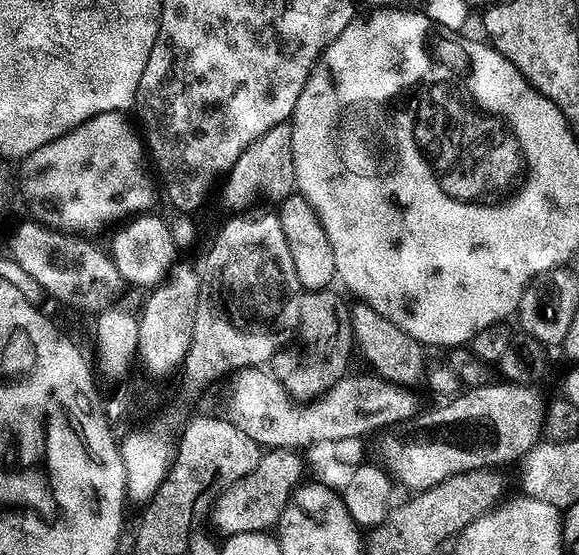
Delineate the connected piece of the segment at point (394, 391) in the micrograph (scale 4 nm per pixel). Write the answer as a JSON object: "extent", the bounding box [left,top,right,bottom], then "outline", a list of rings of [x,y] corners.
{"extent":[224,366,420,449],"outline":[[[259,366],[237,369],[229,381],[224,411],[227,420],[268,449],[305,449],[318,441],[353,441],[374,430],[411,420],[420,411],[416,391],[411,386],[394,384],[375,373],[347,374],[323,396],[308,404],[294,404],[284,385],[278,383],[269,370]]]}

